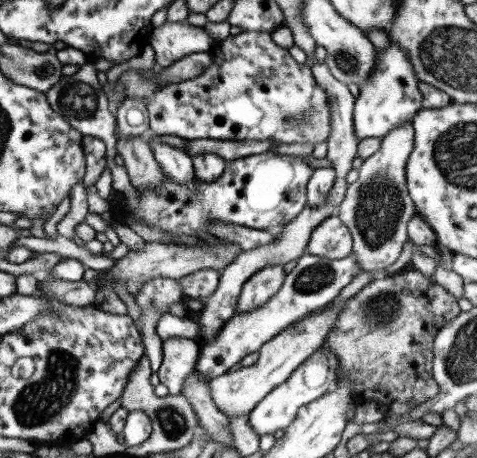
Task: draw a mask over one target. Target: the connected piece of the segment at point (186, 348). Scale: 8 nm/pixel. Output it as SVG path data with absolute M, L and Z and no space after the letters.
M169 338L163 342L163 361L157 370L159 382L168 388L169 395L181 392L183 382L193 372L202 344L191 338Z

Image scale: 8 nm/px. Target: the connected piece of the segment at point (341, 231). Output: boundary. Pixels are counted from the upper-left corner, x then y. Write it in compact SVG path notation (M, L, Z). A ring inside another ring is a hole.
M332 214L314 228L306 252L314 256L338 260L350 255L352 249L352 233L340 217Z

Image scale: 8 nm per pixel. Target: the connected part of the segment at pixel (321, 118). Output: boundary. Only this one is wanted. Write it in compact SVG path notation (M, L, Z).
M242 31L237 35L227 36L222 43L215 42L214 46L210 49L212 56L212 64L206 67L206 72L200 74L197 79L184 80L180 83L170 83L170 86L166 86L164 90L156 92L156 96L150 99L147 104L148 113L150 113L150 131L158 136L164 134L171 134L172 136L179 136L188 140L196 139L216 139L216 140L267 140L276 141L278 143L284 142L284 144L292 144L293 142L310 143L314 146L326 140L332 132L332 107L330 107L328 95L326 91L316 83L316 78L312 73L312 70L307 65L298 64L294 58L289 54L289 50L286 48L280 48L272 37L269 31Z

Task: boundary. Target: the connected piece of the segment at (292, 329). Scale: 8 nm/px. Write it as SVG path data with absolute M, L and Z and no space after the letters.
M345 302L334 305L314 317L305 317L296 326L289 326L259 348L260 356L253 365L238 368L236 371L229 370L209 381L210 394L217 409L226 416L249 414L272 389L288 380L300 364L323 346L325 336L336 324L335 320L344 305Z

